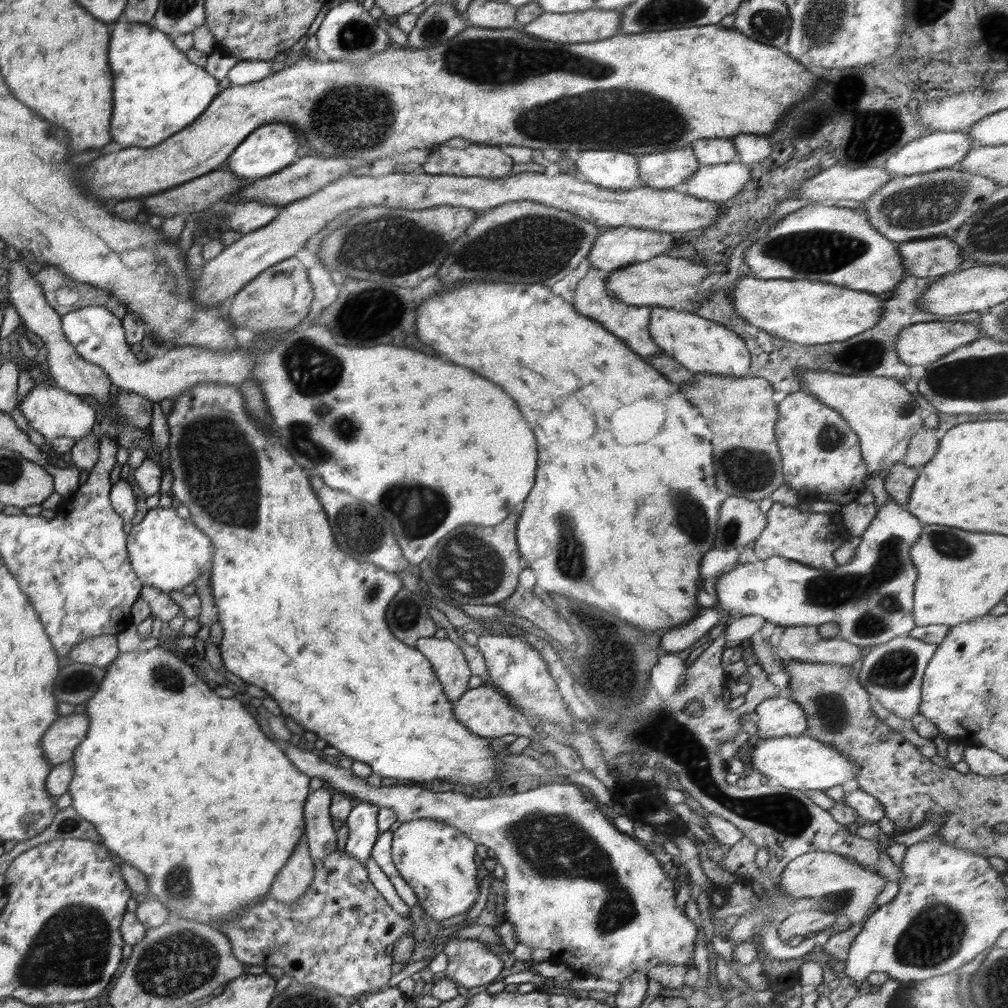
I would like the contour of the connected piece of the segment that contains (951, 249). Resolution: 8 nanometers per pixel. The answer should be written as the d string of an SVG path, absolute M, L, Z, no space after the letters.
M950 237L914 239L898 245L902 266L909 276L935 279L958 270L964 261L958 244Z

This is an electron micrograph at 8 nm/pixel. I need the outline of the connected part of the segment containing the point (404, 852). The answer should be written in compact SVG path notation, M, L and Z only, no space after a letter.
M432 818L410 819L393 828L392 860L417 898L417 907L435 921L461 915L477 902L476 843L462 831Z

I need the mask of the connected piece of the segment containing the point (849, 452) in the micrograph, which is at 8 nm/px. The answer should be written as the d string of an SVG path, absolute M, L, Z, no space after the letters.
M806 391L790 393L779 402L777 409L775 434L785 484L795 490L803 501L837 502L840 505L856 501L866 490L866 481L870 476L861 456L859 437L851 430L844 417Z

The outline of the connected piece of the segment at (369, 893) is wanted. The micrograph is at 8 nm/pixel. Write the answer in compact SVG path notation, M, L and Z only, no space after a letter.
M336 850L336 852L330 852L330 854L324 856L324 858L313 859L313 863L314 880L312 880L310 886L308 886L306 894L302 894L302 896L298 898L298 903L295 903L290 907L286 907L280 902L274 901L274 898L270 897L269 895L264 896L262 900L257 901L255 906L251 907L251 910L247 911L242 917L229 919L228 921L222 923L221 926L218 927L218 931L229 939L231 942L232 954L244 966L258 965L261 967L280 967L284 971L284 975L288 975L300 983L314 985L318 988L326 989L326 991L340 994L349 998L353 996L360 997L366 995L367 993L374 993L382 989L386 989L386 987L388 987L388 981L393 976L391 972L391 965L393 963L394 944L397 944L399 939L403 938L404 936L412 936L412 932L414 931L412 928L412 918L403 918L401 915L398 915L396 912L392 911L390 904L388 904L380 892L378 892L378 890L372 886L372 882L370 882L365 865L360 864L360 862L356 862L356 860L354 860L354 858L352 858L352 856L350 856L346 850L344 852L339 850Z

